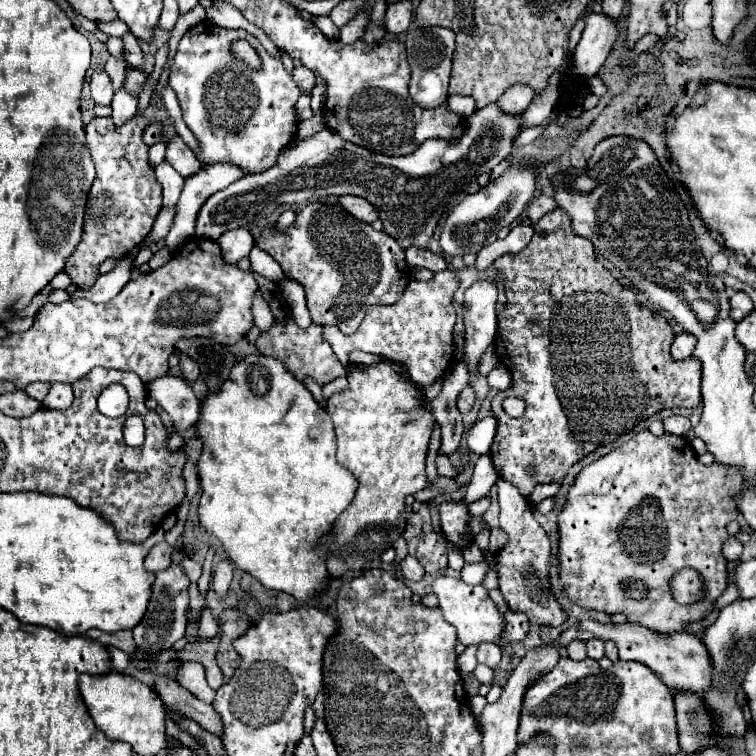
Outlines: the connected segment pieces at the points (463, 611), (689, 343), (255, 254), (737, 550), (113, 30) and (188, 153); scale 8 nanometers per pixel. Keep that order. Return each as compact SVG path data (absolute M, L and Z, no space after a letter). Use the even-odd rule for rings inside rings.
M436 576L432 584L432 592L438 598L438 608L442 610L444 620L456 628L458 640L464 646L478 644L478 642L496 642L496 644L500 642L504 622L484 586L468 586L460 578Z
M688 332L678 334L678 336L674 338L672 350L670 350L672 358L674 358L674 360L684 360L684 358L688 358L688 356L692 354L692 350L694 350L694 344L696 344L696 338L694 338L692 334L688 334Z
M254 246L250 252L250 264L254 272L258 272L260 276L266 276L272 282L282 282L286 278L280 264L268 252L260 250L258 246Z
M730 538L730 540L724 544L722 554L724 554L724 558L726 558L728 562L738 562L740 556L742 556L742 544L740 544L738 540Z
M114 20L114 22L108 22L108 24L98 24L98 28L106 34L110 34L110 36L116 36L116 38L122 38L124 34L130 32L126 22L122 22L122 20Z
M172 136L172 138L166 140L166 160L184 178L196 174L198 168L200 168L200 162L198 162L196 154L182 142L180 136Z

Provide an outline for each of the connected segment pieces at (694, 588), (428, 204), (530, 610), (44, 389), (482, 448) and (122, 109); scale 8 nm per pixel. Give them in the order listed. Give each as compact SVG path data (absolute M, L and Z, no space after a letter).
M684 568L672 578L672 594L680 604L692 604L702 596L702 580L696 570Z
M488 104L486 108L476 110L470 116L468 126L470 126L470 130L466 130L466 134L462 138L450 140L450 142L448 140L426 140L412 156L376 154L376 152L370 152L362 146L356 146L356 144L342 140L332 130L320 130L318 134L314 134L306 140L292 140L280 152L276 164L270 170L260 172L260 174L248 174L248 176L236 180L236 184L230 184L228 188L212 194L198 212L196 236L218 240L224 232L228 232L232 228L248 226L248 222L260 210L264 210L270 202L276 202L282 206L284 204L292 206L298 202L322 200L322 198L332 196L332 194L334 196L352 194L352 196L366 198L378 210L378 216L384 224L384 232L388 236L392 236L404 250L410 246L428 248L432 234L438 226L438 220L442 218L450 200L454 200L454 196L460 194L460 190L466 190L468 184L474 182L482 172L492 172L492 168L496 164L500 164L502 160L508 158L508 154L512 152L512 140L520 130L520 116L504 116L502 112L498 112L496 104Z
M498 478L498 502L500 502L500 528L508 534L508 542L496 552L496 574L500 592L512 612L522 612L528 616L532 626L560 626L564 624L564 610L558 606L556 598L548 588L548 558L550 540L546 532L538 526L532 516L532 508L516 486Z
M42 382L28 384L28 386L24 388L24 392L26 392L30 398L38 400L38 402L42 402L42 400L44 400L44 396L48 394L48 390L50 390L50 384L42 384Z
M486 416L482 420L476 420L468 432L466 432L466 446L474 454L486 454L490 452L490 444L496 434L496 418Z
M118 90L114 94L114 100L112 100L112 110L114 110L112 120L114 120L114 124L116 126L126 124L126 120L136 116L136 104L138 104L138 100L132 94L128 94L124 90Z

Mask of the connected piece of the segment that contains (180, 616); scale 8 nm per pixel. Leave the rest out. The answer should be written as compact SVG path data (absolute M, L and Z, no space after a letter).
M172 564L170 568L156 574L148 610L146 610L144 618L132 630L134 640L140 650L150 652L150 650L158 650L158 648L172 648L172 644L184 636L184 630L186 630L184 612L188 608L188 586L190 586L190 580L188 580L186 572L182 570L182 566Z

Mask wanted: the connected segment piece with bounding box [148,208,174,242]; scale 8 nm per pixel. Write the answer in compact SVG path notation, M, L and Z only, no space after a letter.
M162 208L162 212L158 214L158 218L152 226L152 232L148 234L148 240L156 242L158 238L164 238L172 226L172 218L174 218L174 208Z

